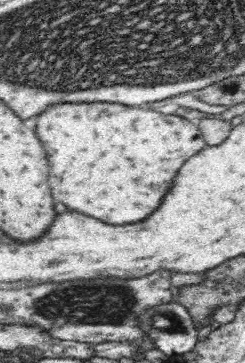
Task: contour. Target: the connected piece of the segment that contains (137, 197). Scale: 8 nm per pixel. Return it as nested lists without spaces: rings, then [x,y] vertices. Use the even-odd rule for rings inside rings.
[[[54,104],[36,116],[36,132],[50,162],[52,196],[70,210],[90,214],[110,224],[144,220],[166,192],[178,168],[190,156],[206,147],[198,125],[186,118],[122,104]]]

